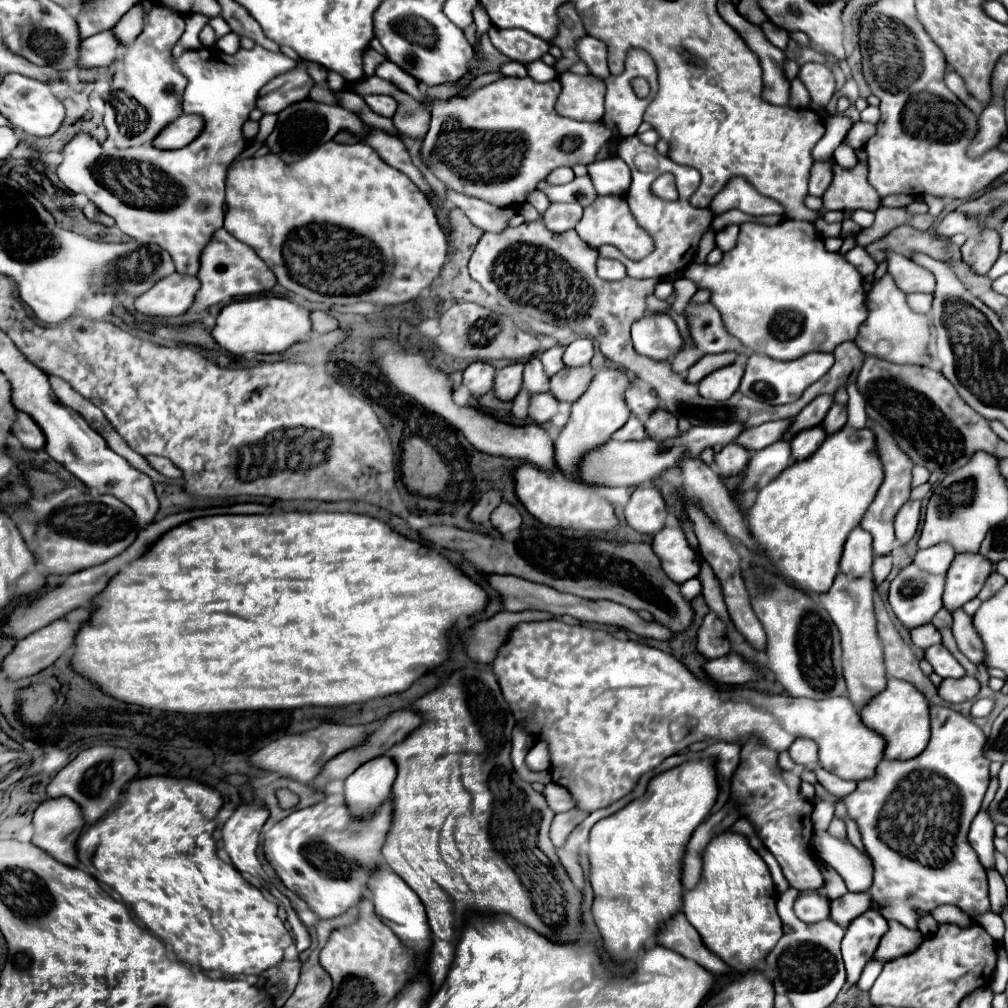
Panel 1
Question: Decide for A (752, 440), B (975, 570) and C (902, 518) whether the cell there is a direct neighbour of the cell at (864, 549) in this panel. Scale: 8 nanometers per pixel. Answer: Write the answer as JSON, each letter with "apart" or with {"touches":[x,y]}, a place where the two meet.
{"A":"apart","B":"apart","C":"apart"}

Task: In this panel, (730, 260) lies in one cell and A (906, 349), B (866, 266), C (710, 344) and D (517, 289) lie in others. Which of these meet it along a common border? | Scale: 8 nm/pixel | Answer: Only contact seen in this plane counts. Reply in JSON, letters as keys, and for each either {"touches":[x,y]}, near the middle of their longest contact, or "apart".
{"A":{"touches":[864,319]},"B":{"touches":[853,265]},"C":{"touches":[726,329]},"D":{"touches":[841,343]}}

